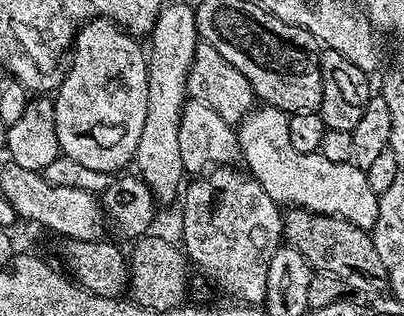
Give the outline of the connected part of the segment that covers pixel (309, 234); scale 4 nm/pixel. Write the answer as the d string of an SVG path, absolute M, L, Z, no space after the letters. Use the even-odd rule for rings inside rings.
M288 208L283 217L284 240L306 258L312 269L334 274L351 287L353 284L356 288L388 288L386 266L382 266L382 258L378 250L374 250L372 237L365 229L337 216L318 214L305 208Z

